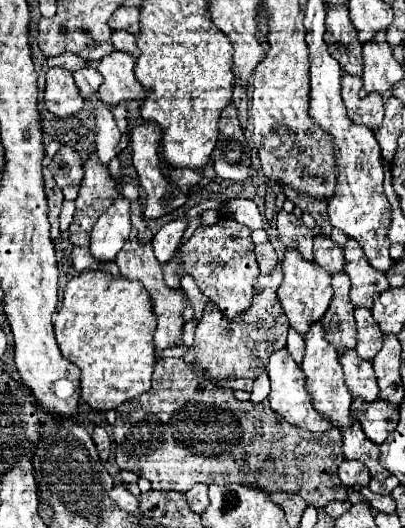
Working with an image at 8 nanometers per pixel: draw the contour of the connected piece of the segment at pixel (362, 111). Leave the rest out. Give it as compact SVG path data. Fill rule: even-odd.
M343 74L341 78L341 92L343 102L347 108L347 116L353 124L363 124L375 130L381 126L385 110L383 110L383 98L379 94L369 94L369 98L359 96L361 90L361 78Z

